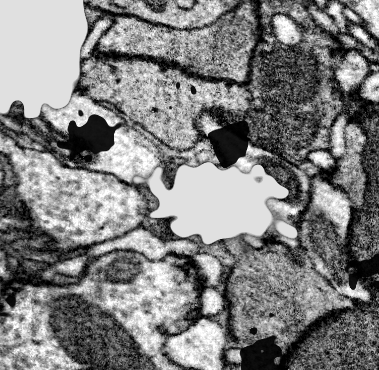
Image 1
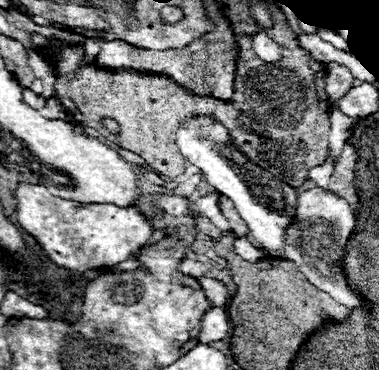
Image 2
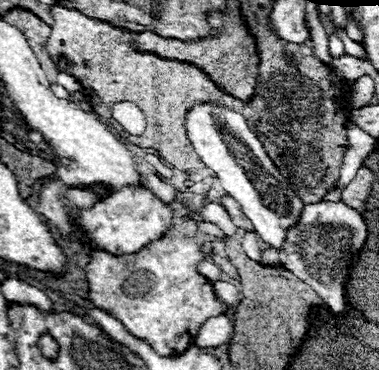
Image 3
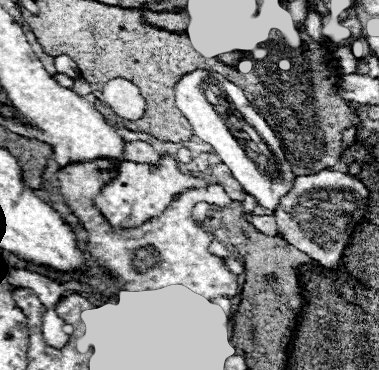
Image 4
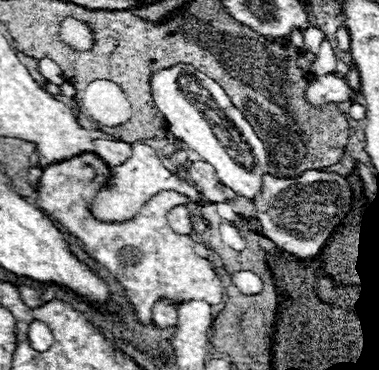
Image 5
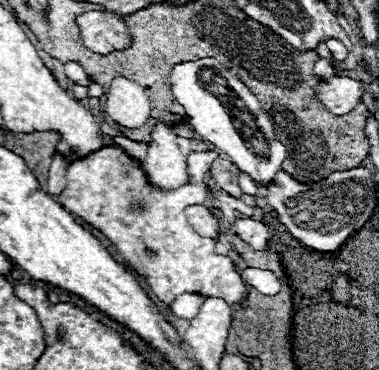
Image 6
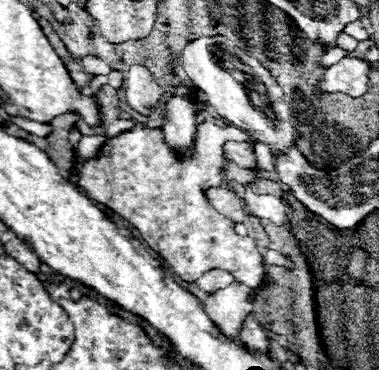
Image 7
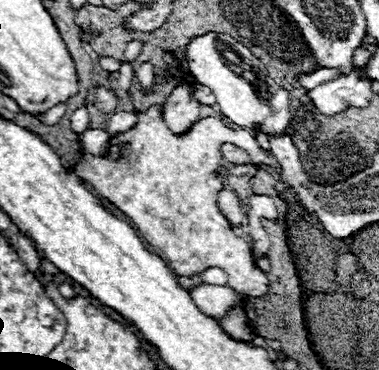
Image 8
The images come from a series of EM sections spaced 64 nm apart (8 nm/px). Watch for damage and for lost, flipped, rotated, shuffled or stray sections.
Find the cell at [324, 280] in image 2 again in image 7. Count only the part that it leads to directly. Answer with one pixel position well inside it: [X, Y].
[343, 197]

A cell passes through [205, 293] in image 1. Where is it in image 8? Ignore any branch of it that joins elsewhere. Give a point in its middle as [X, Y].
[214, 301]

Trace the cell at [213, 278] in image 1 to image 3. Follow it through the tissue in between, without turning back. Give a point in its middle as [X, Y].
[229, 295]

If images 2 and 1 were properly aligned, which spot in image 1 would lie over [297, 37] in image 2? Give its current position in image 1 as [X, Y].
[314, 20]

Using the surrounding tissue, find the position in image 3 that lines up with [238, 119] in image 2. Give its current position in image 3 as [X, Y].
[256, 125]

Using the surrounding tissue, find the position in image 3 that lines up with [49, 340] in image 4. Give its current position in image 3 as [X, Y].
[45, 357]

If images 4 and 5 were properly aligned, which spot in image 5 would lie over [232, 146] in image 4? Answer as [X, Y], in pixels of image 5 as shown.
[211, 147]

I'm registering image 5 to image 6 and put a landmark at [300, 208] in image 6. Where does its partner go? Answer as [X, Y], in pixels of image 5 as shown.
[280, 208]

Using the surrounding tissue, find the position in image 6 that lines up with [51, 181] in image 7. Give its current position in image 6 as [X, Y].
[33, 193]

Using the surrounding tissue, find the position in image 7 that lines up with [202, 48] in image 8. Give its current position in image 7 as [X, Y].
[194, 49]

